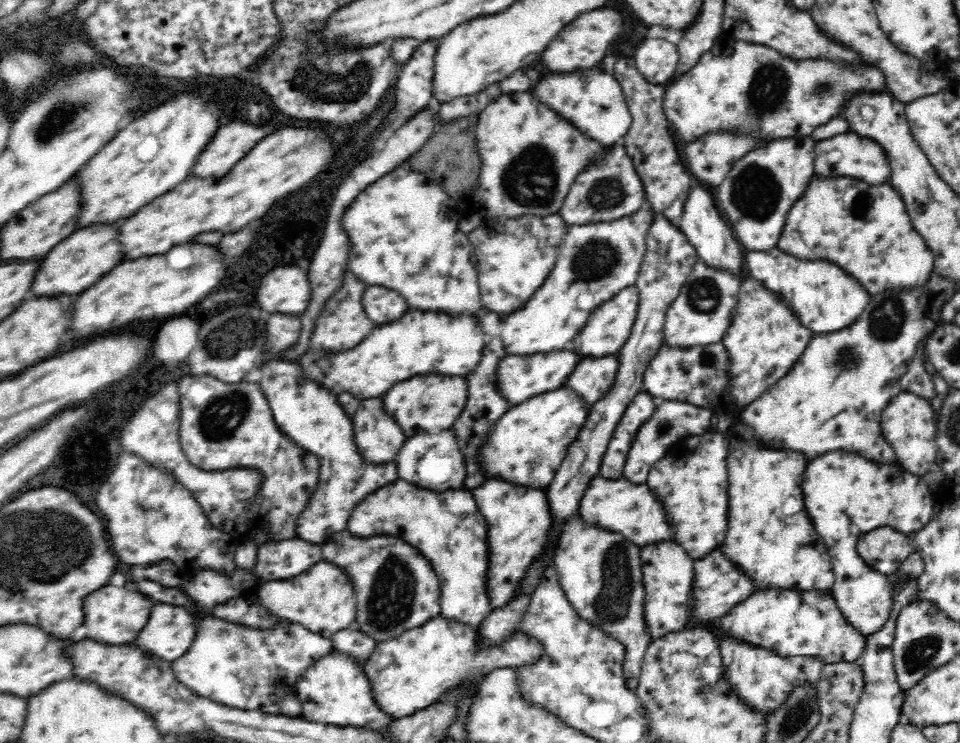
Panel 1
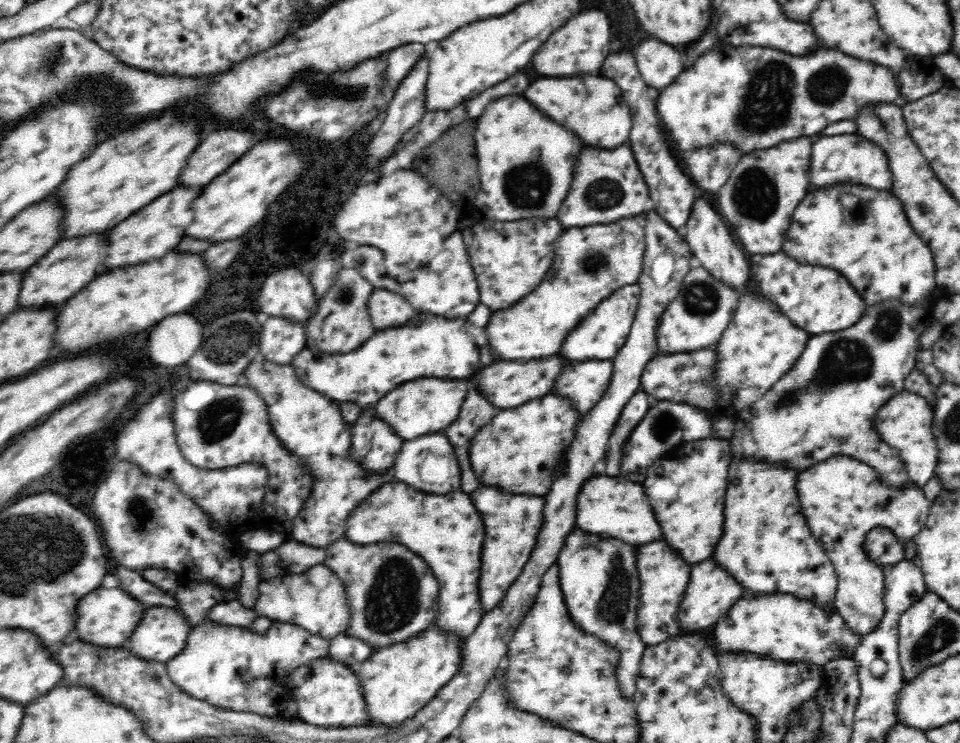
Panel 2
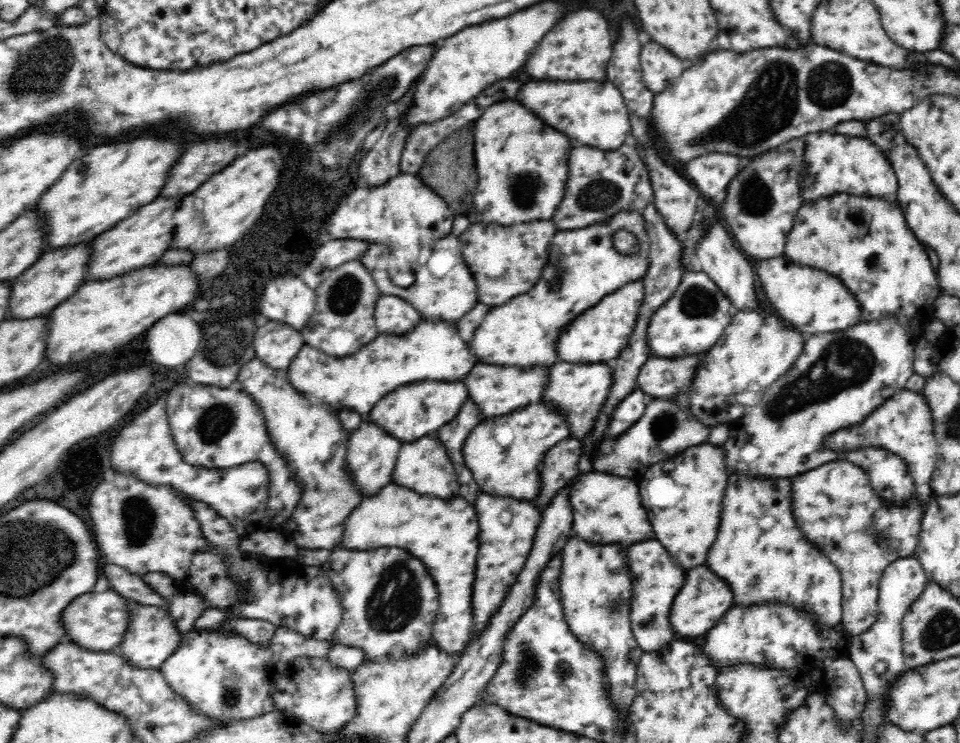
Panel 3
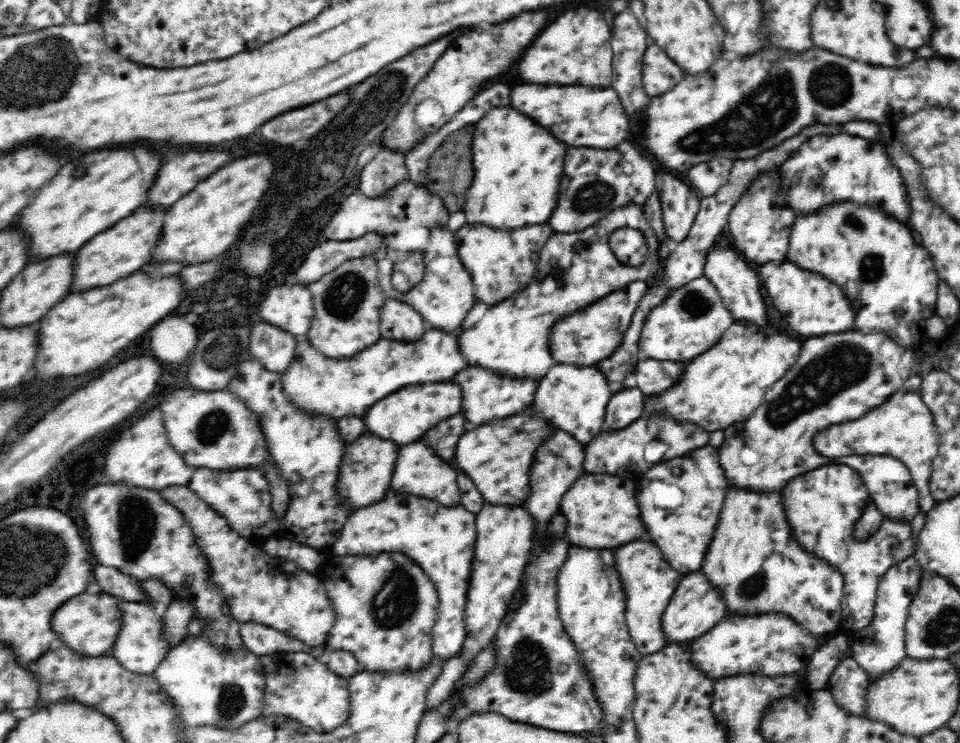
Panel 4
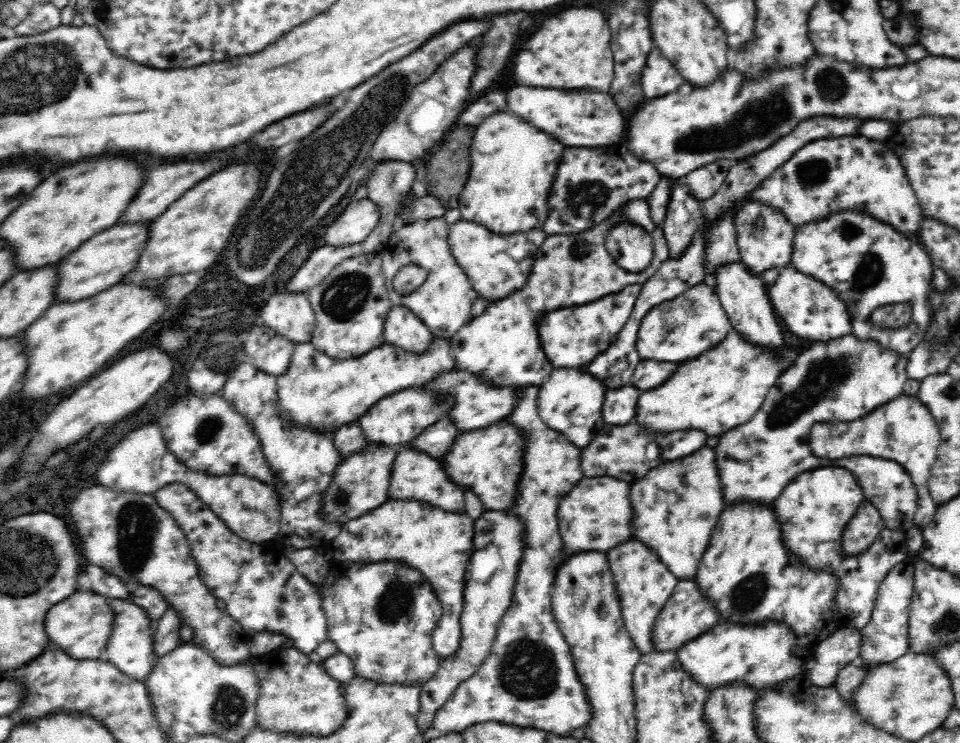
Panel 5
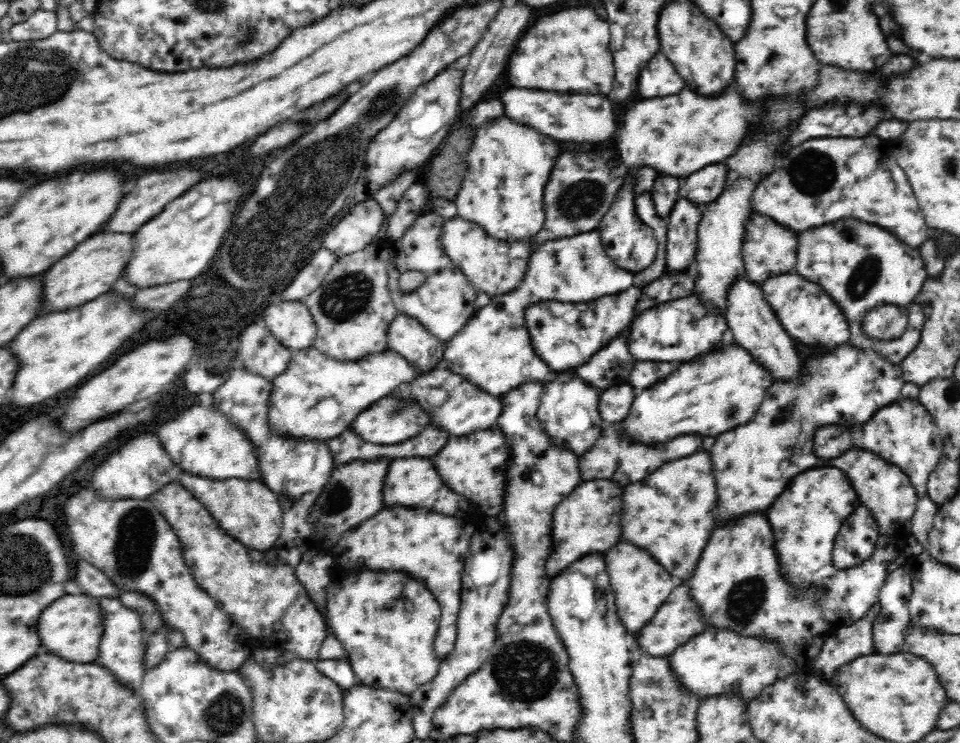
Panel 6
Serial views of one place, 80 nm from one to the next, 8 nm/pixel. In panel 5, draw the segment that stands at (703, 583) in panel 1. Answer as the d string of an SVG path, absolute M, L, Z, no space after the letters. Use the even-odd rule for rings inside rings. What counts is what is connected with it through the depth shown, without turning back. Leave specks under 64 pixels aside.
M695 576L691 579L679 579L672 596L656 618L654 650L678 650L688 641L695 640L711 630L720 620L720 611L716 603L708 595L704 595Z

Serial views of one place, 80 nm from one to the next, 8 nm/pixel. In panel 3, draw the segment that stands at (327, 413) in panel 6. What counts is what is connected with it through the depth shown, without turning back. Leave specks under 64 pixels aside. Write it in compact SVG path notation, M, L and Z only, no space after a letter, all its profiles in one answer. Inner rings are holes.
M422 316L413 329L403 333L378 334L372 342L343 357L326 354L304 344L289 364L288 377L292 385L308 398L341 408L354 409L363 417L396 386L429 380L463 381L478 364L470 343L460 335L456 322Z

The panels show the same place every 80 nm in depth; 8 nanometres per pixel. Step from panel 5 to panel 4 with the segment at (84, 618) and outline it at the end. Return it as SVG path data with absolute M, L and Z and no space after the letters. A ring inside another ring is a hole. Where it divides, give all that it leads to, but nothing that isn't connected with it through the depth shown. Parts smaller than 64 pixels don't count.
M80 594L56 612L56 618L54 618L56 632L62 638L62 642L78 653L109 654L112 646L118 641L120 628L122 628L122 610L120 610L122 602L124 602L122 598L112 594Z

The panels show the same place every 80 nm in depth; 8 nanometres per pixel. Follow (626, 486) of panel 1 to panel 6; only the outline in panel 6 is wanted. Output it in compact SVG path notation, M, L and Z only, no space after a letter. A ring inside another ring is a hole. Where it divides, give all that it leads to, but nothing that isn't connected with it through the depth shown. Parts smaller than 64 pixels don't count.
M610 479L582 481L572 493L560 502L554 517L553 539L555 549L547 563L547 574L554 577L565 571L578 558L590 553L604 553L622 541L624 516L624 488Z

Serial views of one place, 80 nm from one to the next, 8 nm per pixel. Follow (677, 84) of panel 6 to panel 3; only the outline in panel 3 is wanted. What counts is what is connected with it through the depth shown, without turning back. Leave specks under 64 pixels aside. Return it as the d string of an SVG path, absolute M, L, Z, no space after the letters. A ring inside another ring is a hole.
M645 38L640 48L640 68L646 87L658 94L669 89L696 59L680 58L664 46Z

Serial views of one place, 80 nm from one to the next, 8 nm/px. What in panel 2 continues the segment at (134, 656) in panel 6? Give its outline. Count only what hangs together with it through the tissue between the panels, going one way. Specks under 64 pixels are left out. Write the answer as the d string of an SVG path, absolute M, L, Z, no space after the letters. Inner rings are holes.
M156 606L146 612L128 646L143 659L166 663L186 648L192 627L177 607Z

